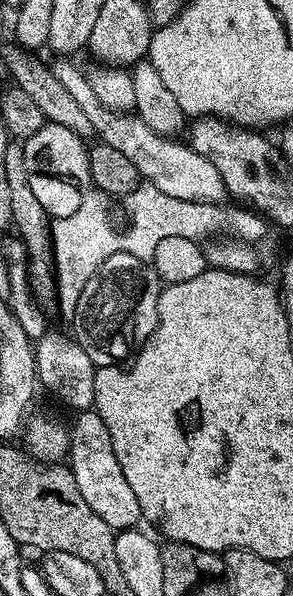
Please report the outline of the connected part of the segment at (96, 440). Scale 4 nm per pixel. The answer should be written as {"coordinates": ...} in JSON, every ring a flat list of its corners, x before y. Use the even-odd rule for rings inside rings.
{"coordinates":[[94,409,81,411,75,416,72,431,66,435,67,462,74,473,74,481,78,481,78,493,82,493,86,505,106,521,115,532,135,528,141,522,138,497,134,497,134,489,130,489,130,481,122,477,122,465,118,465,118,457,114,457,114,445,110,441,110,429,106,429,106,421]]}

